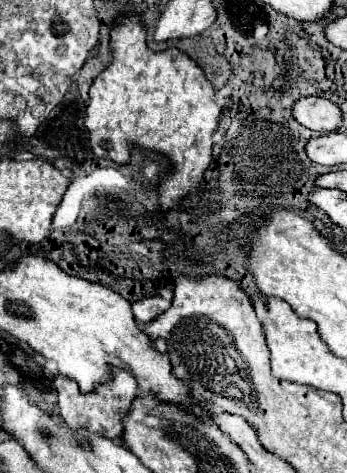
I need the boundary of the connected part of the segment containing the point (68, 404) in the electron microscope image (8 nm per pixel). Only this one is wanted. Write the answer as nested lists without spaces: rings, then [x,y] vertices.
[[[113,368],[113,380],[109,380],[107,384],[99,386],[95,392],[89,392],[89,394],[81,392],[79,386],[69,378],[55,378],[53,388],[57,390],[57,396],[59,396],[59,416],[71,430],[85,428],[93,434],[101,434],[111,440],[121,440],[125,412],[129,412],[133,400],[139,396],[135,376],[115,368]]]

